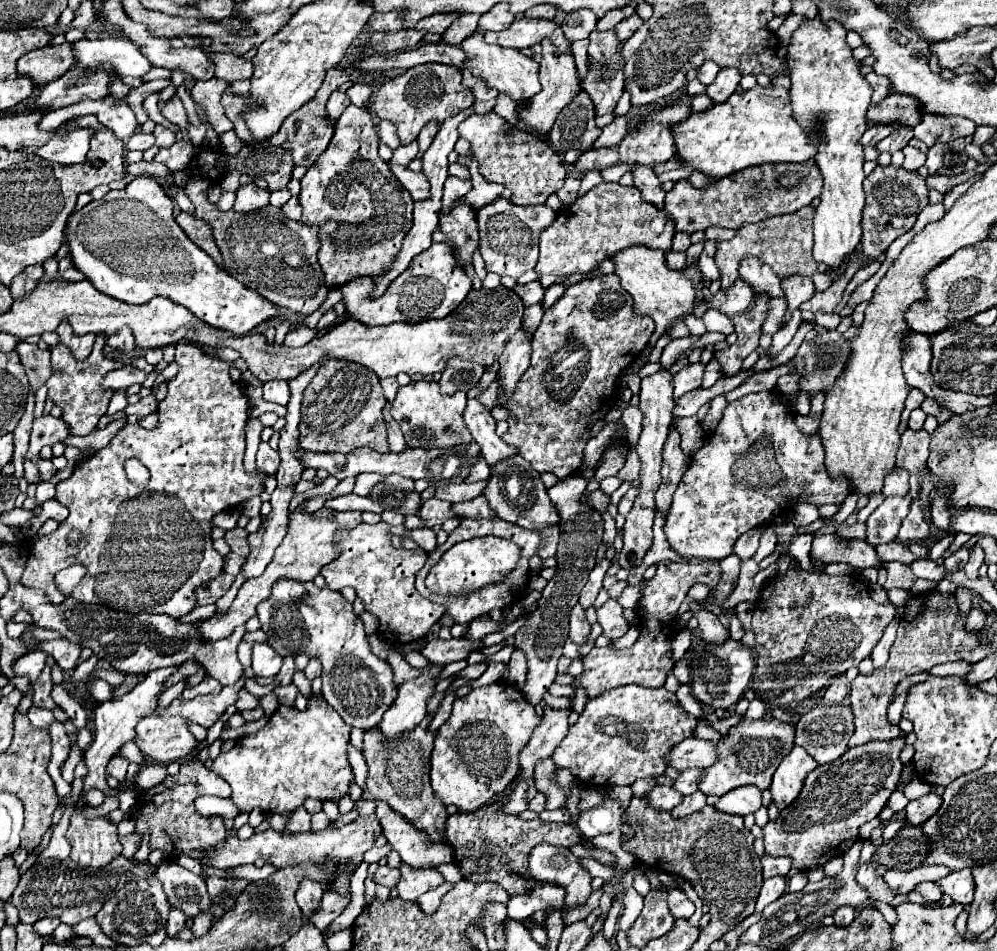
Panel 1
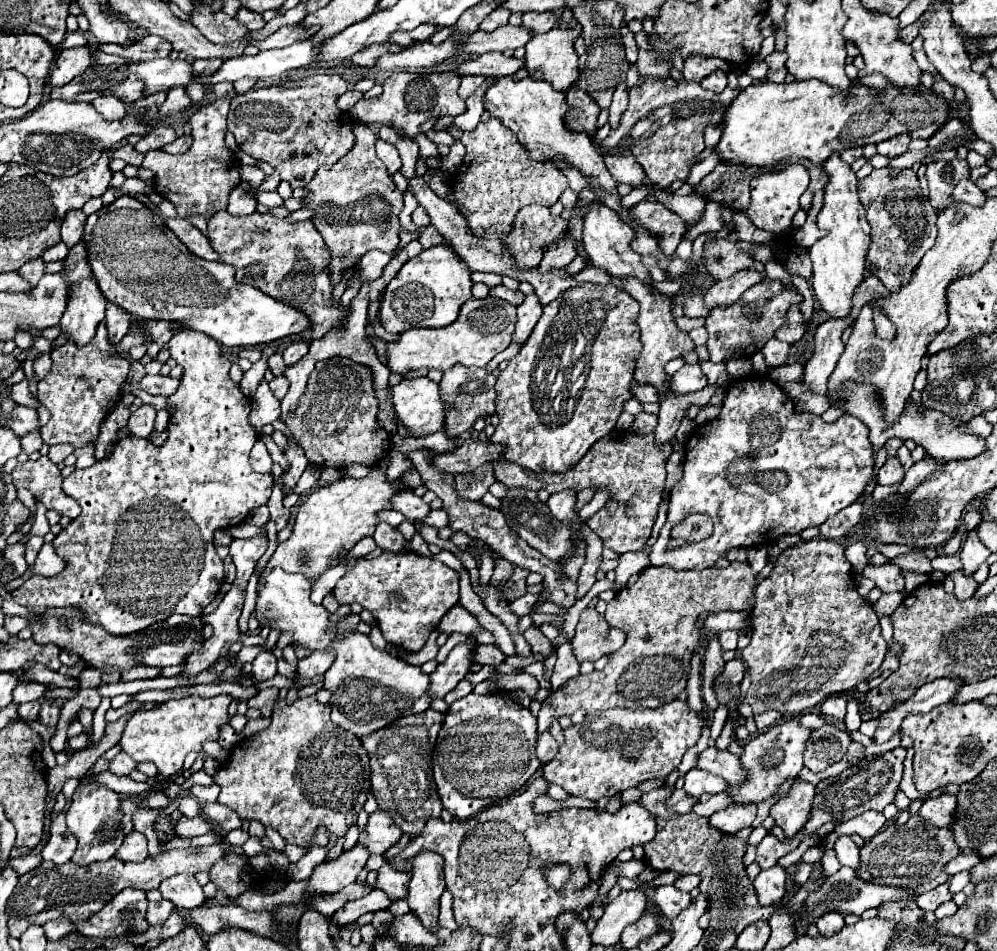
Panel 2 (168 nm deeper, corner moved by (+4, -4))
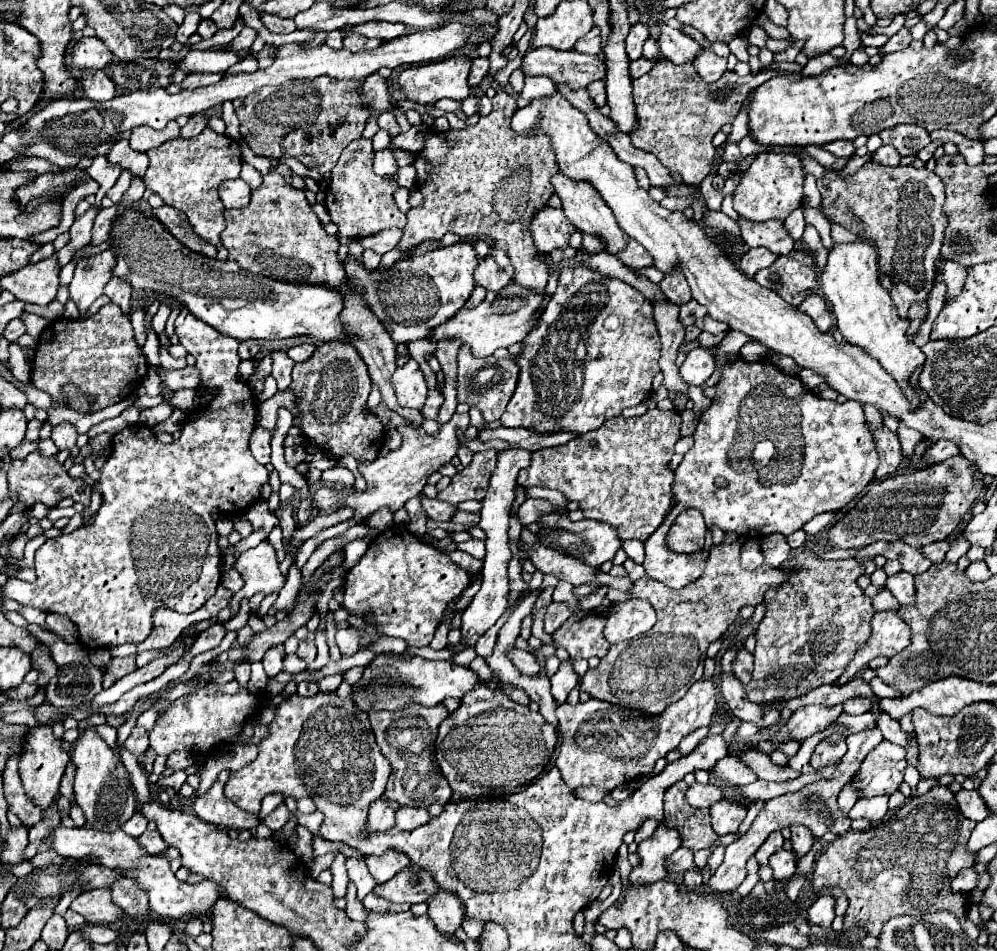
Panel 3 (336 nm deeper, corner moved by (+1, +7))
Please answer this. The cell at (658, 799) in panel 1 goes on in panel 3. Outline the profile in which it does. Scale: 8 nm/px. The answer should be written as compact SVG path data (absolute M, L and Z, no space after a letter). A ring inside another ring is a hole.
M693 784L689 786L687 794L685 794L687 802L691 806L697 806L697 808L711 808L713 804L717 804L719 800L723 800L723 790L717 786L717 784Z

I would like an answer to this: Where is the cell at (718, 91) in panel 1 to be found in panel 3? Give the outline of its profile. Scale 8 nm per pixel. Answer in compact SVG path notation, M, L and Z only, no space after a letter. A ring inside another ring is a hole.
M703 50L695 56L693 66L705 82L713 82L721 78L721 74L727 70L727 58L719 58L713 50Z

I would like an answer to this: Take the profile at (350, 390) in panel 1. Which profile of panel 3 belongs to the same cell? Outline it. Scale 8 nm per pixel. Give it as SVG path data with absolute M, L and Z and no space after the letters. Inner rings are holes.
M329 342L319 346L307 362L295 364L289 388L297 394L301 408L301 418L295 418L293 424L315 440L321 450L333 456L353 456L357 462L377 458L379 448L385 444L385 428L377 418L363 412L371 392L371 378L353 344Z

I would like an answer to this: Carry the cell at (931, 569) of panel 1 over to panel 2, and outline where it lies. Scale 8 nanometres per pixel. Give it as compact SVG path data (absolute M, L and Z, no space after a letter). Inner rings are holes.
M954 571L954 573L950 573L950 575L946 575L946 577L950 577L952 581L954 581L954 595L958 597L958 599L968 599L968 597L972 597L974 595L974 591L978 589L978 585L976 585L976 581L972 579L972 577L966 577L962 571Z

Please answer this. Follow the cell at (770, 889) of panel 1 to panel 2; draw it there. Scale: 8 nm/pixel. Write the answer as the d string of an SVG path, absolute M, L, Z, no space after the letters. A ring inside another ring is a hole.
M778 865L760 871L754 879L754 889L758 893L760 905L776 905L786 893L786 871Z

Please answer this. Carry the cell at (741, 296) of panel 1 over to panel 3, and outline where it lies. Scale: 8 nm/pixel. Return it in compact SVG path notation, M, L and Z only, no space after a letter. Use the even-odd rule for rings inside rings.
M759 246L759 248L751 248L751 250L747 250L747 252L741 256L739 266L741 266L741 270L743 270L749 278L753 278L759 270L771 266L777 258L779 258L777 254L773 254L773 252L765 250L763 246Z

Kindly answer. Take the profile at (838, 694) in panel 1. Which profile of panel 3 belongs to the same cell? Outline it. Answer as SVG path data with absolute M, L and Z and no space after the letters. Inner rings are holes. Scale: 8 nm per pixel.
M851 698L845 702L845 712L847 714L865 714L871 710L871 702L867 698Z

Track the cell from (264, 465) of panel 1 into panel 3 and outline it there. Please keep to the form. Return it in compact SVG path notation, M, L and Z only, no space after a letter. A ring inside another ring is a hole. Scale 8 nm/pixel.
M257 426L253 430L253 434L251 434L249 446L251 446L251 452L253 452L253 456L255 456L255 460L259 464L269 464L269 458L271 458L271 446L269 446L269 442L271 442L269 430Z

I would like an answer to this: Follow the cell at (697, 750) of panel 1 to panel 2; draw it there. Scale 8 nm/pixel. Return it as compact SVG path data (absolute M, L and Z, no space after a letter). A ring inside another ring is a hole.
M708 747L698 755L698 769L724 777L730 785L738 785L744 781L744 771L738 757L730 751L720 751L716 747Z

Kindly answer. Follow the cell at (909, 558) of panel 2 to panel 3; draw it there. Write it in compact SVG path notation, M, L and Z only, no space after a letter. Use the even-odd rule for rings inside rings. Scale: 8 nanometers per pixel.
M941 540L941 542L933 542L933 544L925 546L925 548L923 548L923 554L925 554L931 562L943 562L947 550L949 550L949 542L947 542L947 540Z

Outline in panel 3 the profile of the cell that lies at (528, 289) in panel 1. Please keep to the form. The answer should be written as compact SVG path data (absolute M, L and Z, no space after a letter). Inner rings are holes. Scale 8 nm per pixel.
M491 256L479 260L479 264L477 264L477 268L475 268L475 284L477 284L477 286L483 286L485 290L497 292L497 290L501 290L503 286L507 286L509 280L511 280L511 278L509 278L503 270L497 268L497 264L495 264L495 260L493 260Z

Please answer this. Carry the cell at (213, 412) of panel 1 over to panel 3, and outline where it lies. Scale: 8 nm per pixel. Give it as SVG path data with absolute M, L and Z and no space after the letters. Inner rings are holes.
M181 310L177 316L175 334L179 336L181 346L197 358L195 368L201 374L201 386L217 390L217 396L209 406L201 408L195 418L185 422L181 438L173 444L159 442L153 430L141 424L115 434L113 452L101 468L101 480L95 488L103 494L103 504L95 516L95 524L47 540L35 554L35 582L23 582L9 576L7 584L1 588L3 596L19 604L67 616L77 626L81 644L89 650L111 648L125 642L143 642L153 628L151 614L159 606L175 608L181 614L199 610L209 596L215 594L221 582L219 534L211 510L219 508L223 514L241 514L261 498L261 486L269 480L267 468L257 464L249 450L249 436L255 430L257 408L249 386L237 378L241 362L237 356L239 342L225 334L217 334L209 324L193 318L189 310Z

